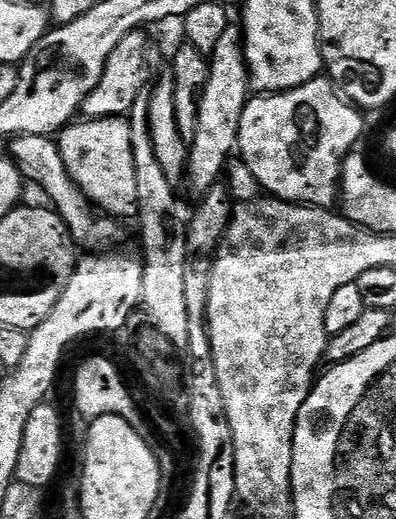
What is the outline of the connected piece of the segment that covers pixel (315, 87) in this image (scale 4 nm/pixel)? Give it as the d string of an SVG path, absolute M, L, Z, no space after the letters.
M327 77L314 78L289 91L257 94L249 98L248 104L242 109L242 121L236 138L239 158L250 165L250 173L258 177L261 188L269 196L305 207L335 208L344 159L355 148L352 146L364 131L364 119L360 115L363 115L361 108L349 102Z

